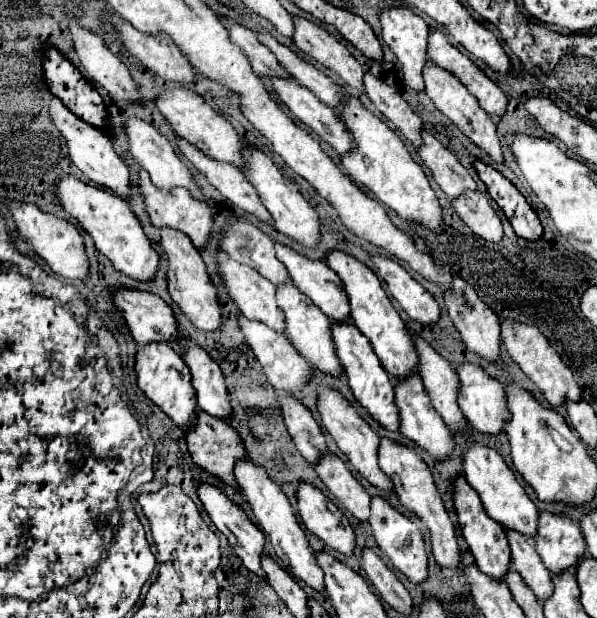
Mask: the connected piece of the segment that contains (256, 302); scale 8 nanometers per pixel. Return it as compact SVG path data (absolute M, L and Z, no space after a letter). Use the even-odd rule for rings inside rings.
M217 249L215 253L217 259L217 267L219 267L219 277L223 281L223 287L227 289L229 297L233 299L233 303L243 309L245 317L263 321L265 325L269 325L271 329L285 333L285 323L283 323L283 313L277 309L275 303L275 285L271 285L271 281L267 281L263 275L259 275L255 269L251 269L249 265L241 265L237 261L231 261L231 257L227 257L225 251Z

